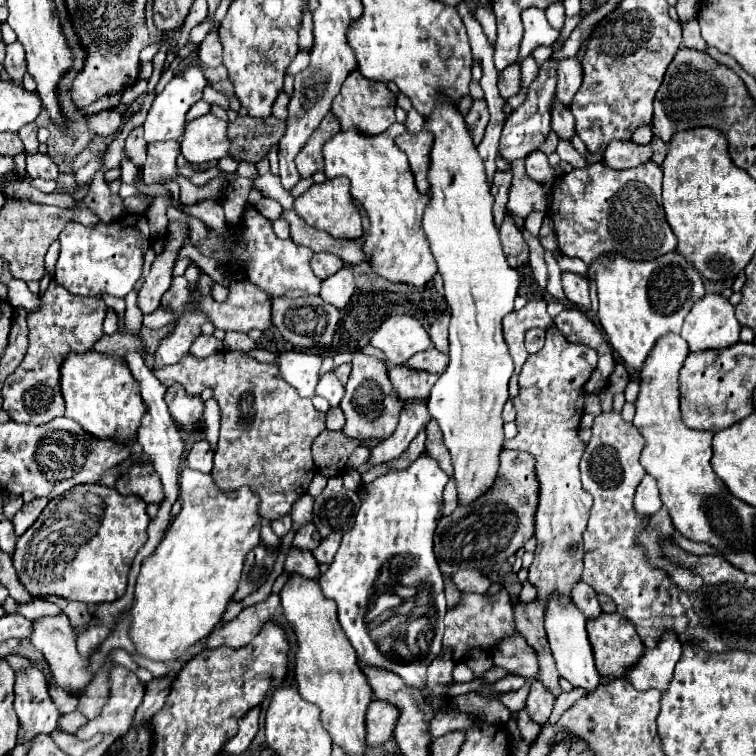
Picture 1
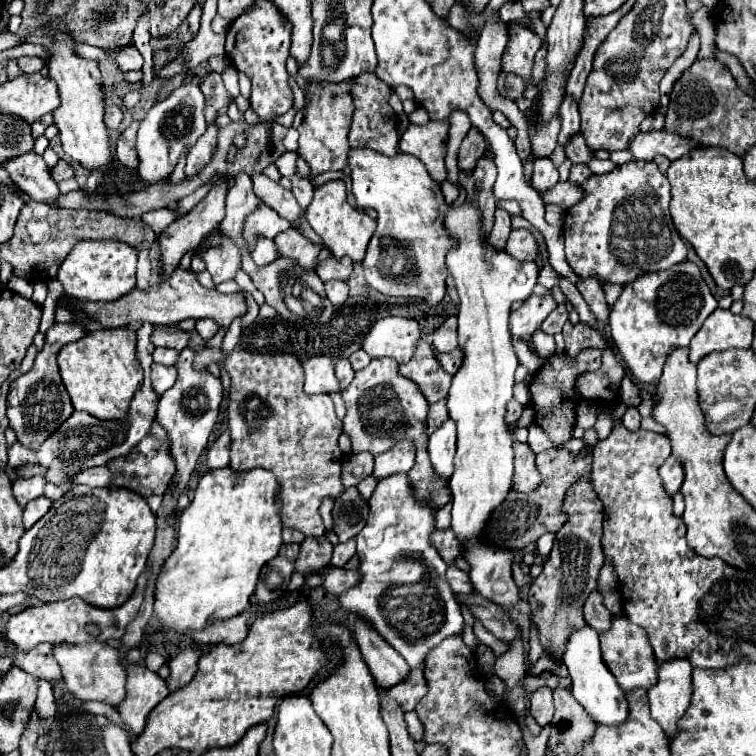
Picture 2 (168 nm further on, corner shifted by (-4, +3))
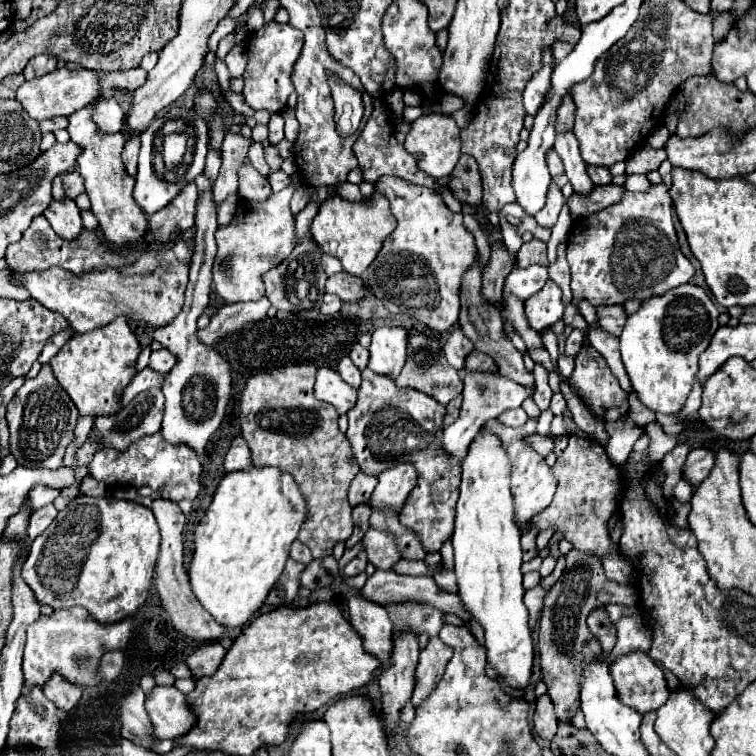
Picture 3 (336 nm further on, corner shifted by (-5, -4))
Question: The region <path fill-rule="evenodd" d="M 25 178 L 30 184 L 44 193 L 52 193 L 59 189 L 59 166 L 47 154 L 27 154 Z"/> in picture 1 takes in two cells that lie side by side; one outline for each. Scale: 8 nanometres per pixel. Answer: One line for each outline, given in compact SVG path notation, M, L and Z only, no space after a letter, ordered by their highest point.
M27 154L25 178L40 178L45 181L57 181L59 178L59 166L52 157L47 154Z
M31 178L29 179L30 184L35 186L38 190L44 193L52 193L53 191L57 191L59 189L59 185L57 181L52 181L52 180L40 180L40 178Z

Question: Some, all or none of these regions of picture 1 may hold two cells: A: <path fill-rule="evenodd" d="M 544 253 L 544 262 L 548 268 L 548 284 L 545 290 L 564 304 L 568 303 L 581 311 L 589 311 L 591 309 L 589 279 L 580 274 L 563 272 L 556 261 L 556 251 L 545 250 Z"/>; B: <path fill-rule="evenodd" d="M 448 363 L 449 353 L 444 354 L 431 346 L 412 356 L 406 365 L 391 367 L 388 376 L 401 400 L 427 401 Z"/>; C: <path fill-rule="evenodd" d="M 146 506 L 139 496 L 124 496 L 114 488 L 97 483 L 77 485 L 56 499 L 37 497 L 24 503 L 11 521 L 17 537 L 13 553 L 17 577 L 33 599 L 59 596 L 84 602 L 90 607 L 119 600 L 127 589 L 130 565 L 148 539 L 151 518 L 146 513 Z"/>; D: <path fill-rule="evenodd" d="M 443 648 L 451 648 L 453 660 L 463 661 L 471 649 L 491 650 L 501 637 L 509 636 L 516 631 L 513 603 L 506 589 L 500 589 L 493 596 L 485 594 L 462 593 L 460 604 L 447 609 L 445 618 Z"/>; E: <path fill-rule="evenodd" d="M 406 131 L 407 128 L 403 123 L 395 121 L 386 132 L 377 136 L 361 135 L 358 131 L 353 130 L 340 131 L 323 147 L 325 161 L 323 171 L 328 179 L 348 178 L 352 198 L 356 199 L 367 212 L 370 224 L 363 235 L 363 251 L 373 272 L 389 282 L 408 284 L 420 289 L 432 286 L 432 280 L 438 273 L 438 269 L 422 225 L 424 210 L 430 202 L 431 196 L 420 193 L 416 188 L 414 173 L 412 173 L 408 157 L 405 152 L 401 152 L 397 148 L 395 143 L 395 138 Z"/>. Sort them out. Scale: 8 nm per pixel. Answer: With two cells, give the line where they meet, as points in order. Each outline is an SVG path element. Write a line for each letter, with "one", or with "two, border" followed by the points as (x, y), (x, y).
A: two, border (562, 271), (560, 273), (560, 280), (562, 290), (568, 302)
B: two, border (405, 365), (435, 372), (438, 375)
C: two, border (49, 499), (35, 520), (17, 537)
D: one
E: one

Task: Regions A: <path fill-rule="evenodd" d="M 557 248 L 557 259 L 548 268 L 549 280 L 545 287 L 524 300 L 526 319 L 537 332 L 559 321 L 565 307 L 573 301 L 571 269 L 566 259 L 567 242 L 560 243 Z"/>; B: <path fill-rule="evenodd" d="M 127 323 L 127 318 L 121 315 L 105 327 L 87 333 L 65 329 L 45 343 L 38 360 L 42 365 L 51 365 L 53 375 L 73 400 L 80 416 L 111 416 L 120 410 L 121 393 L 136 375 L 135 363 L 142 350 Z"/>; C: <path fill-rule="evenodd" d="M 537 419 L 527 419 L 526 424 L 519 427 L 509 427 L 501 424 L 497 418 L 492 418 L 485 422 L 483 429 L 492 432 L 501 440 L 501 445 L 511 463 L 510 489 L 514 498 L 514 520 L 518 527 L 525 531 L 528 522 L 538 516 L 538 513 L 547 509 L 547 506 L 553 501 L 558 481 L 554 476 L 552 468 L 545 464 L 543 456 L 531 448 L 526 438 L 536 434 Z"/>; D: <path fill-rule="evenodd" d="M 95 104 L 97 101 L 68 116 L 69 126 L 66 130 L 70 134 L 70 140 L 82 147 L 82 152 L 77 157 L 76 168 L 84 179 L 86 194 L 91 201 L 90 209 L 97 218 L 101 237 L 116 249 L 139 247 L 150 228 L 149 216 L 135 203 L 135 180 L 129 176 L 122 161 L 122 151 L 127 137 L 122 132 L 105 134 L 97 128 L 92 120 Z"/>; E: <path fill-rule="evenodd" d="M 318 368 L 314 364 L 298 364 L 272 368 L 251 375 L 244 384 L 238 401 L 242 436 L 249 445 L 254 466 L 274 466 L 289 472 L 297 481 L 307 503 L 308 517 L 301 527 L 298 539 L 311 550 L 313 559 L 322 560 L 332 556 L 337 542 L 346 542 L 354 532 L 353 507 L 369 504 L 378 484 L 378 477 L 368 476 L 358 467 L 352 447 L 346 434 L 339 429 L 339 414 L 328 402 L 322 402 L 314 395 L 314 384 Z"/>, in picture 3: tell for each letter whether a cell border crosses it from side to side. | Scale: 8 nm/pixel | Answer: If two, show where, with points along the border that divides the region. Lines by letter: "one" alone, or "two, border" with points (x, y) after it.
A: two, border (549, 279), (560, 289), (560, 299), (564, 307)
B: two, border (74, 332), (61, 347), (48, 362)
C: one
D: one
E: two, border (361, 471), (347, 488), (347, 501), (352, 507)

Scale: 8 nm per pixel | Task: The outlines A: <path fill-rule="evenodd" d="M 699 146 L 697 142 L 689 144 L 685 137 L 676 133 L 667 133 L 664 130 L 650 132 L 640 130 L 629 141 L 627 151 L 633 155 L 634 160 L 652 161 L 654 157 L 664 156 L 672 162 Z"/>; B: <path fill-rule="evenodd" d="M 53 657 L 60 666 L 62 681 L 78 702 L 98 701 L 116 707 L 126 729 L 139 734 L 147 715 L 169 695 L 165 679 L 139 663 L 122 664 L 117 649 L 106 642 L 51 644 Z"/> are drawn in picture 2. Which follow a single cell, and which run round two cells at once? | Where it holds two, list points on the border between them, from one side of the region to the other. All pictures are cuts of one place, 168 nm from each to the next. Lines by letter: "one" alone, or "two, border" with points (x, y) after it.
A: one
B: two, border (125, 664), (124, 696), (117, 705), (117, 708)

